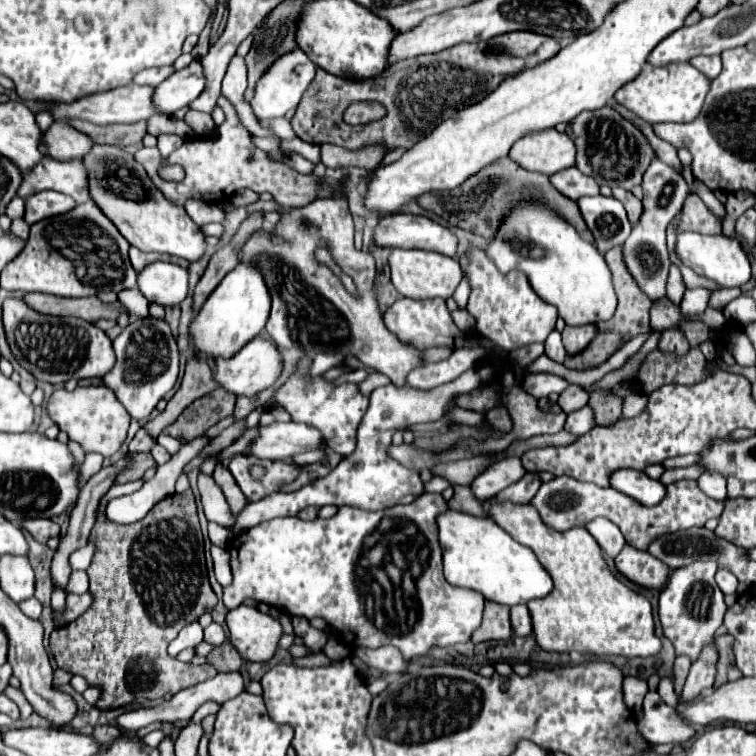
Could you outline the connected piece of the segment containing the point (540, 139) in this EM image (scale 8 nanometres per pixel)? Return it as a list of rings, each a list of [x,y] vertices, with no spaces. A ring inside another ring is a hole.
[[[554,128],[538,130],[514,142],[508,158],[530,172],[552,176],[564,168],[574,166],[576,146],[566,134],[560,134]]]

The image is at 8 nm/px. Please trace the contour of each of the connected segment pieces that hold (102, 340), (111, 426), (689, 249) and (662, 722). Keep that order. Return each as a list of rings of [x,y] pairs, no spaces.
[[[6,298],[2,304],[2,322],[14,358],[38,382],[62,384],[70,378],[102,378],[116,362],[112,340],[98,326],[82,318],[38,314],[22,298]]]
[[[86,386],[76,388],[72,392],[60,388],[48,398],[48,416],[50,420],[68,434],[70,440],[78,442],[84,452],[98,452],[109,458],[119,451],[130,425],[131,417],[126,408],[116,400],[112,390],[106,386]]]
[[[680,232],[676,236],[676,256],[680,262],[688,268],[692,268],[696,274],[704,278],[716,280],[724,288],[732,286],[744,286],[750,280],[750,260],[746,252],[742,250],[740,242],[736,238],[726,238],[724,234],[718,236],[702,236],[694,232]]]
[[[648,692],[644,698],[644,716],[638,720],[640,734],[652,744],[684,744],[696,732],[692,726],[684,724],[676,708],[668,706],[658,692]]]

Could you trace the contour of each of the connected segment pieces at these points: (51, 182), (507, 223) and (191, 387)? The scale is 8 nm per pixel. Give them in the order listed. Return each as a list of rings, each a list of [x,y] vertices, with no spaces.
[[[44,158],[26,178],[22,180],[18,188],[20,198],[28,198],[30,194],[42,192],[42,190],[56,190],[62,194],[72,196],[78,204],[88,200],[88,172],[82,164],[82,160],[68,160],[58,162],[54,158]]]
[[[526,200],[520,208],[512,210],[486,248],[486,254],[504,272],[514,268],[526,272],[534,292],[556,306],[568,326],[598,324],[614,316],[616,292],[604,256],[594,244],[582,240],[574,226],[540,202]]]
[[[192,356],[186,364],[186,374],[182,378],[182,384],[178,388],[178,392],[170,398],[166,410],[156,416],[154,420],[146,422],[144,428],[158,436],[168,424],[172,424],[186,406],[190,406],[190,402],[198,400],[200,396],[206,396],[208,392],[212,390],[218,390],[218,382],[214,382],[214,376],[212,376],[212,368],[204,362],[204,360],[198,360],[196,356]]]

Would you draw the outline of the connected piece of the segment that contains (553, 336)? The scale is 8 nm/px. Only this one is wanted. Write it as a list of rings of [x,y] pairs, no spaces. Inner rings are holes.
[[[554,330],[554,332],[550,332],[550,336],[548,336],[548,340],[544,342],[544,354],[550,358],[550,360],[554,360],[554,362],[564,362],[564,358],[566,358],[566,350],[564,350],[564,346],[562,346],[562,338],[560,338],[560,334]]]

